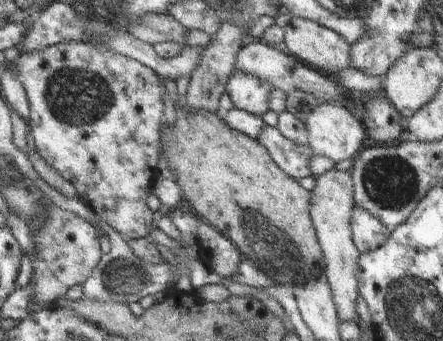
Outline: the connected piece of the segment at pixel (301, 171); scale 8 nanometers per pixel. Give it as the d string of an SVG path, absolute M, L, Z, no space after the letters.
M272 126L264 127L260 137L254 139L267 150L271 159L288 177L295 178L297 181L302 177L310 177L308 159L316 156L316 153L308 147L308 143L294 145L292 141L288 141L284 135L278 133L278 129Z

